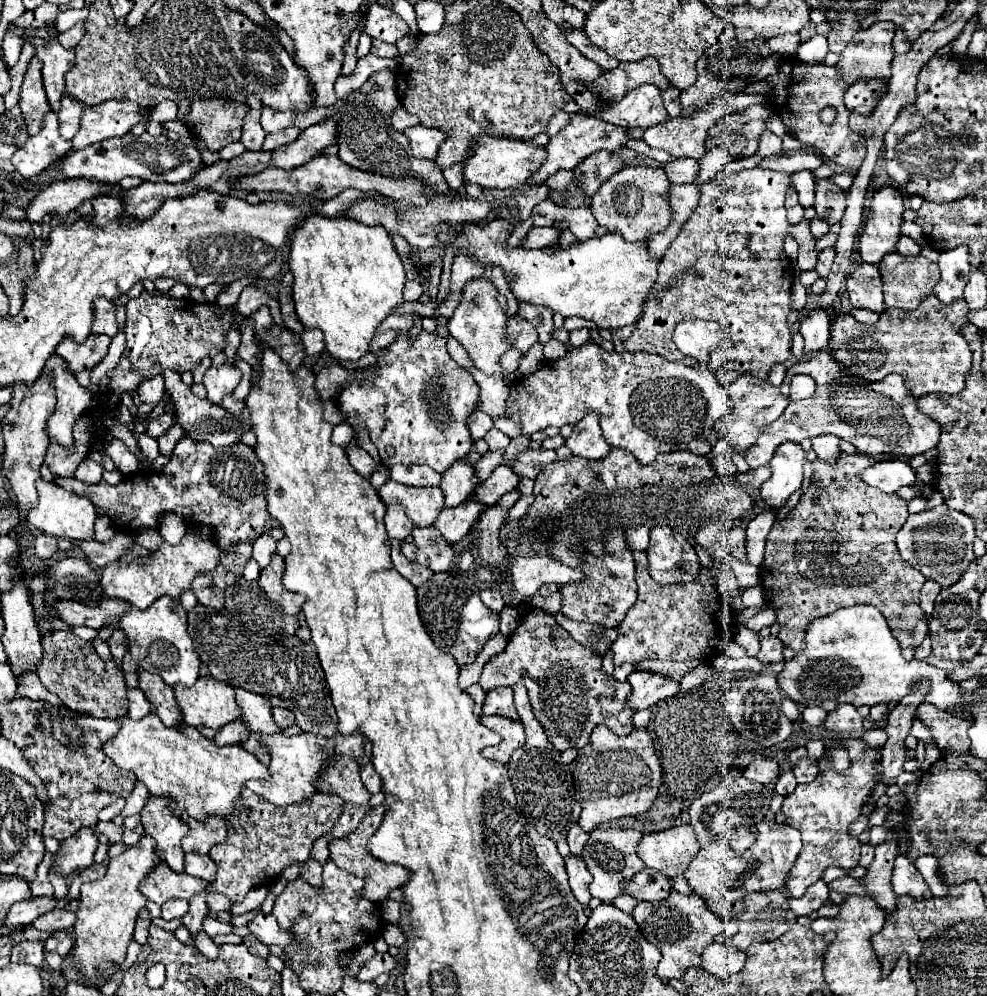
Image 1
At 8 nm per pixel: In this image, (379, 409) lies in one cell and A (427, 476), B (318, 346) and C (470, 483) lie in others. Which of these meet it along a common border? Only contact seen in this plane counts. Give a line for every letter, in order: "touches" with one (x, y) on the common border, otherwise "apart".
A: touches (417, 463)
B: apart
C: touches (452, 464)

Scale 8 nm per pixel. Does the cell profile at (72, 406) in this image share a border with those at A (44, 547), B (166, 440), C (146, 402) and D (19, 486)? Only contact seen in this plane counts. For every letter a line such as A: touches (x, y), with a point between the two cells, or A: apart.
A: apart
B: apart
C: apart
D: touches (55, 403)

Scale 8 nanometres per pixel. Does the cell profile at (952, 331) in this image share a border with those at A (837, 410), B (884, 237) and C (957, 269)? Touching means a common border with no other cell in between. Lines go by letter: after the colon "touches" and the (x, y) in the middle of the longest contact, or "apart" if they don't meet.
A: touches (852, 372)
B: apart
C: touches (945, 303)

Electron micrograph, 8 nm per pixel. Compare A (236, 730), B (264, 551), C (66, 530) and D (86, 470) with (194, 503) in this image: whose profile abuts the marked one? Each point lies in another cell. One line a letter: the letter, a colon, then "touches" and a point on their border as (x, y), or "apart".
A: apart
B: touches (251, 548)
C: touches (77, 494)
D: touches (86, 482)

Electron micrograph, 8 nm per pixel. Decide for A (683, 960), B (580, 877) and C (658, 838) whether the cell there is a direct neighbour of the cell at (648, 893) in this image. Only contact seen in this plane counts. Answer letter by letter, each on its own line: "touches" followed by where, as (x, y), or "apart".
A: touches (658, 900)
B: apart
C: touches (657, 871)

